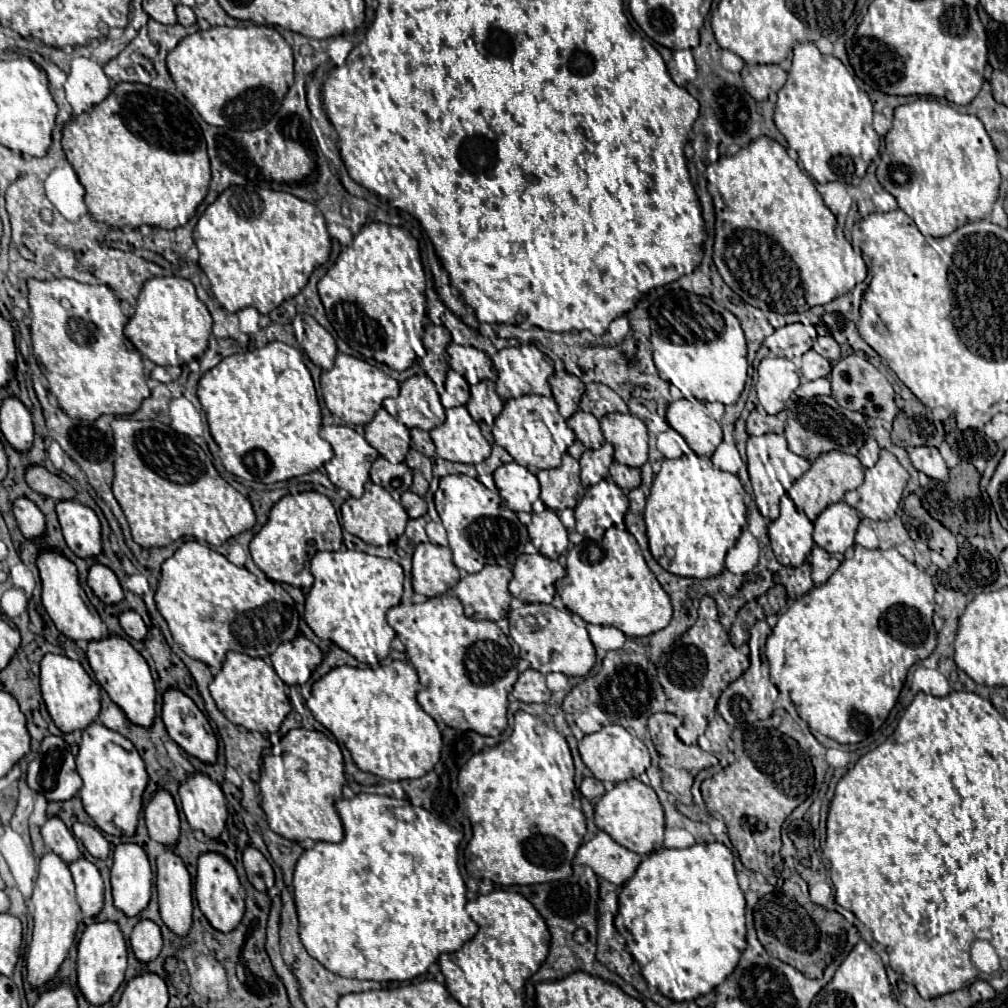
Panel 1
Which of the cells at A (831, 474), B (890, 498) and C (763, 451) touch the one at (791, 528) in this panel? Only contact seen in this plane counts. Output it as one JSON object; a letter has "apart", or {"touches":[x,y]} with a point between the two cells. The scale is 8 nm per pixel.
{"A":{"touches":[799,509]},"B":"apart","C":{"touches":[780,509]}}

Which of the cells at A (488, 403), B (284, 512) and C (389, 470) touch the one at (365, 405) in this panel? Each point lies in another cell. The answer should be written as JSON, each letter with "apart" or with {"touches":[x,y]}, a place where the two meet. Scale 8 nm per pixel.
{"A":"apart","B":"apart","C":"apart"}

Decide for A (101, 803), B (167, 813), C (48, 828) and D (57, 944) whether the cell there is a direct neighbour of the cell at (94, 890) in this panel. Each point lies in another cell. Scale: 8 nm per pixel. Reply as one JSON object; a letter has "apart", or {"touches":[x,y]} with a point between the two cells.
{"A":"apart","B":"apart","C":{"touches":[74,859]},"D":{"touches":[75,890]}}

